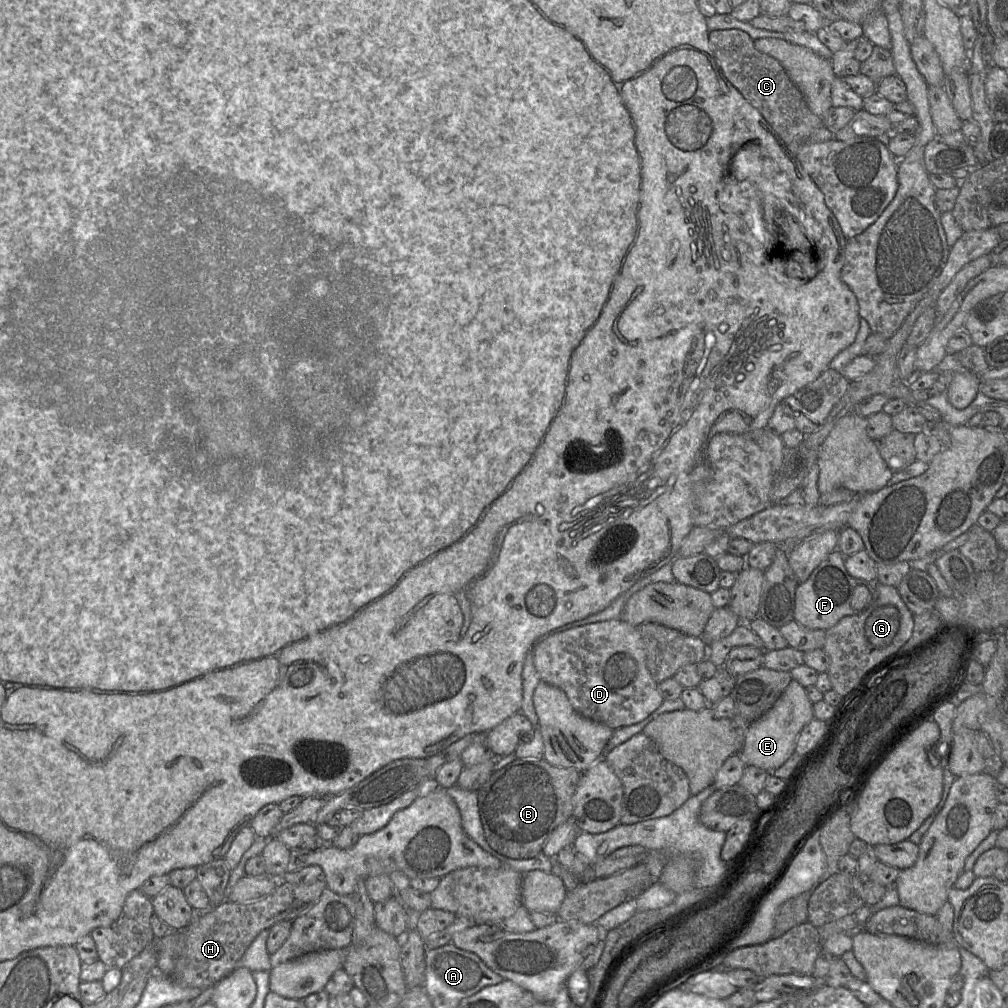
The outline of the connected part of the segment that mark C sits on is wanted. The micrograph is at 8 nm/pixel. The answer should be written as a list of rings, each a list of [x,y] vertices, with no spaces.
[[[738,29],[709,31],[708,39],[716,63],[727,80],[760,112],[781,143],[796,153],[797,147],[823,125],[823,119],[810,111],[780,62],[758,51],[754,40]]]

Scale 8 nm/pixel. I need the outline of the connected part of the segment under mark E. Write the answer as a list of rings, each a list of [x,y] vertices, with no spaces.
[[[791,680],[770,710],[749,726],[739,753],[742,761],[772,774],[794,753],[800,731],[813,718],[813,703],[807,697],[805,687]]]

